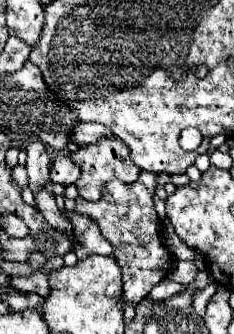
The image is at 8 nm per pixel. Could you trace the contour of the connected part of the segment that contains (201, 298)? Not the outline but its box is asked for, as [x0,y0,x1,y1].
[194,281,218,315]

